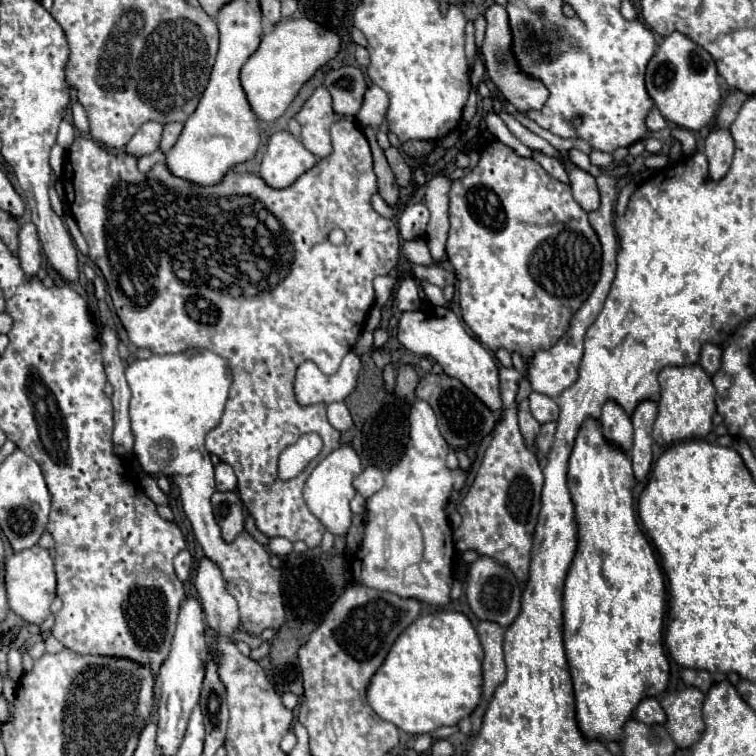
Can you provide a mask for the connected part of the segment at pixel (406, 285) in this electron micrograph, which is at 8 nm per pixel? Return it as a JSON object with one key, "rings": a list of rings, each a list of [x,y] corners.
{"rings":[[[406,278],[398,292],[396,292],[396,302],[398,302],[398,310],[402,312],[416,312],[420,310],[420,290],[418,290],[418,284],[414,278]]]}

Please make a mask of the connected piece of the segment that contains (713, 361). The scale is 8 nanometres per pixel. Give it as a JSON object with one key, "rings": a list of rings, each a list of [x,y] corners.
{"rings":[[[704,344],[702,354],[700,354],[700,366],[714,376],[720,370],[720,358],[722,358],[722,348],[716,344]]]}

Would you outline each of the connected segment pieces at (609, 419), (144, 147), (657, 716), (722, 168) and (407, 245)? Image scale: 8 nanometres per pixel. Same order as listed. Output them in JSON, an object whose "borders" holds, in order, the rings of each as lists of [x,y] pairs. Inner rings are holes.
{"borders":[[[[606,402],[602,408],[602,418],[600,418],[602,434],[604,438],[620,448],[622,452],[630,452],[632,448],[632,422],[630,416],[616,404],[616,402]]],[[[148,122],[148,124],[142,124],[140,130],[132,136],[132,140],[126,144],[126,154],[132,154],[136,158],[144,156],[144,154],[152,154],[156,148],[158,148],[158,142],[160,142],[160,136],[162,136],[162,124],[156,124],[156,122]]],[[[646,698],[640,702],[640,706],[636,708],[634,718],[642,724],[664,724],[666,722],[666,712],[662,710],[662,706],[658,704],[656,698]]],[[[714,130],[706,138],[706,158],[708,158],[708,174],[712,180],[720,180],[726,176],[734,156],[734,140],[730,130]]],[[[424,236],[404,242],[402,252],[408,258],[408,262],[412,262],[412,264],[420,264],[420,266],[432,266],[434,264],[434,258],[430,256],[428,242],[426,242]]]]}

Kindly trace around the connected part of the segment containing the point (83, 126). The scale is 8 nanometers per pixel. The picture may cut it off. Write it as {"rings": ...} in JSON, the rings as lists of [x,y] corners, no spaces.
{"rings":[[[78,102],[72,106],[72,120],[74,120],[74,126],[80,134],[88,134],[88,116]]]}

